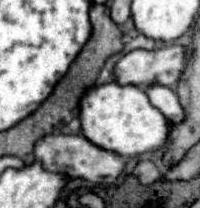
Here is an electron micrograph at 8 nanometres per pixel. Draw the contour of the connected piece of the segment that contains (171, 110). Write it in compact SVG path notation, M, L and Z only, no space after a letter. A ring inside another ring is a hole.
M147 86L147 96L151 100L151 104L155 108L161 110L161 114L169 120L169 122L181 122L183 120L183 108L179 104L179 98L175 94L175 90L171 90L169 86Z

